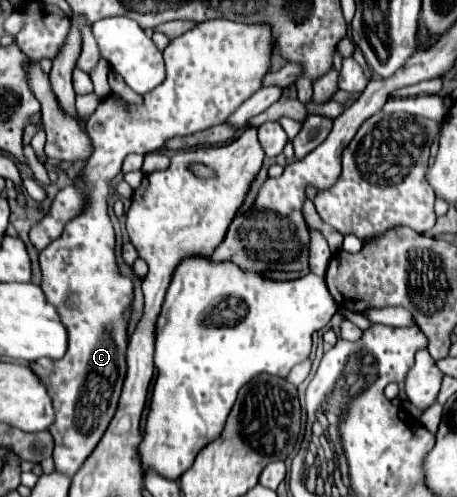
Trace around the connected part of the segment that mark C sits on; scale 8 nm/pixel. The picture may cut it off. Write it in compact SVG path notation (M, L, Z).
M209 19L197 23L185 35L173 39L165 51L165 81L163 85L155 87L151 93L143 97L143 105L119 105L115 97L107 97L101 101L97 111L85 123L85 131L93 143L93 155L89 157L87 165L75 179L75 185L87 193L87 201L83 211L67 221L61 237L51 241L39 253L39 267L41 267L41 289L47 297L47 303L55 305L61 323L67 329L67 353L61 359L43 357L33 361L29 367L47 387L47 393L53 401L55 421L49 425L49 433L55 439L55 469L67 475L75 475L79 465L89 457L95 449L99 439L103 437L109 421L115 415L117 401L121 395L121 387L127 373L127 341L129 341L129 323L123 317L125 309L133 301L133 283L131 279L119 273L117 257L115 257L115 231L107 215L107 195L109 183L121 171L121 163L125 155L139 153L147 155L165 145L167 139L175 135L191 135L213 125L225 123L235 109L247 101L255 91L263 87L263 77L271 71L271 55L273 55L273 27L269 23L235 23L229 19Z

